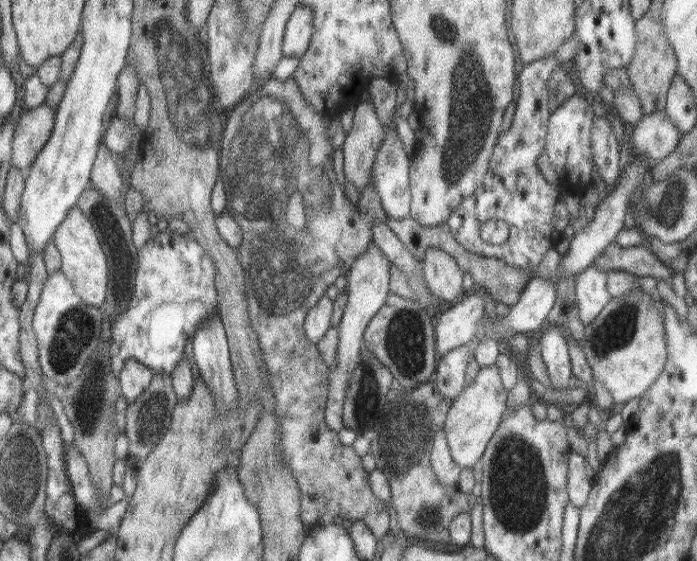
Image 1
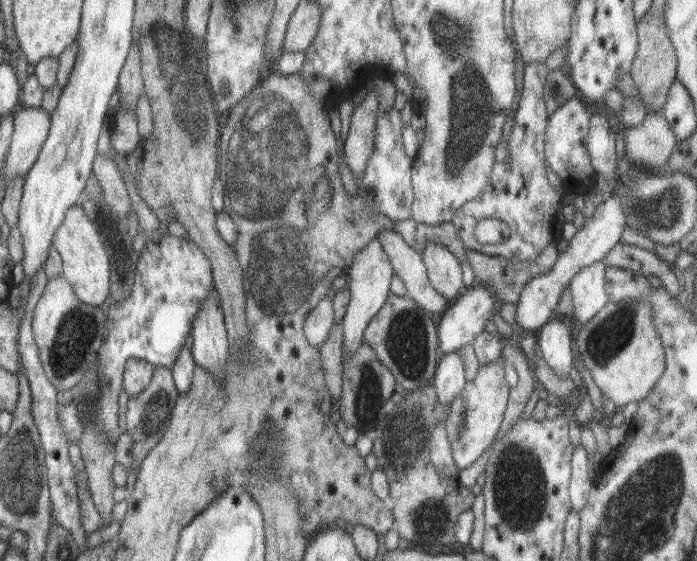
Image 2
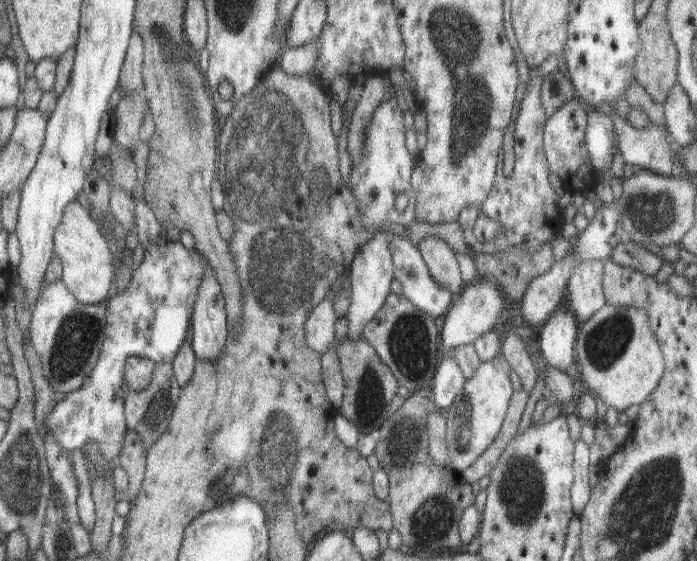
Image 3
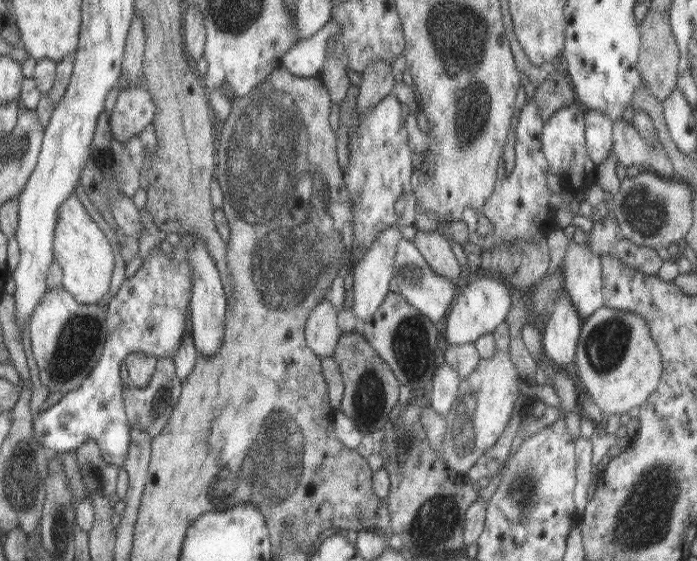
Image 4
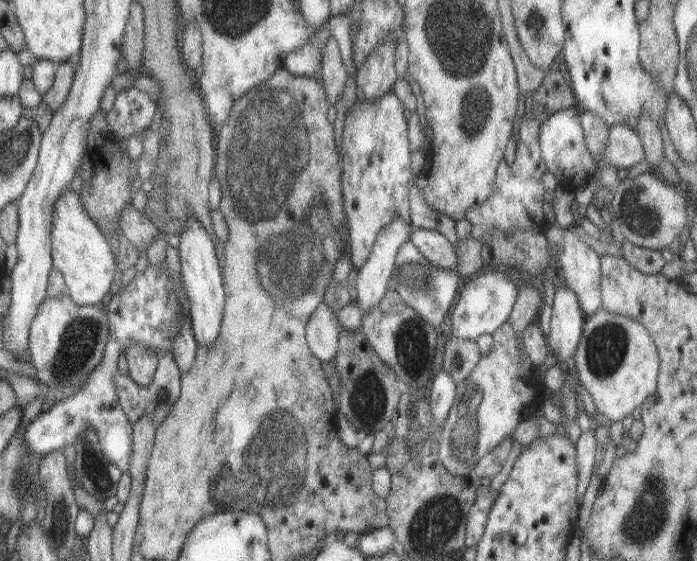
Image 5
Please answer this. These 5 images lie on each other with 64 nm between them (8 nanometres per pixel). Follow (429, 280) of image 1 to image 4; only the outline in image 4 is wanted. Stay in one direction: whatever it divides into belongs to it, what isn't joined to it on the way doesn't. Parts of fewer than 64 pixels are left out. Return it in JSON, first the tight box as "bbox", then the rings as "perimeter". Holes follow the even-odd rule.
{"bbox":[413,230,463,284],"perimeter":[[[417,230],[413,244],[421,250],[423,258],[429,262],[429,266],[441,274],[447,276],[453,284],[459,282],[459,276],[463,276],[459,270],[459,262],[455,258],[455,254],[451,252],[451,244],[449,240],[441,234],[441,232],[425,232],[425,230]]]}

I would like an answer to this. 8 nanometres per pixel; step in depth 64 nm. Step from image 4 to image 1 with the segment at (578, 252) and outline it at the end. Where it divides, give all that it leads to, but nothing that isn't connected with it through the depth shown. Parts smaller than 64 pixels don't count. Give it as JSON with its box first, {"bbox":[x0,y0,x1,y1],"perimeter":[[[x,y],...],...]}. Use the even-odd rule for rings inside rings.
{"bbox":[575,266,613,324],"perimeter":[[[597,266],[585,268],[575,278],[575,304],[579,312],[579,320],[583,324],[591,324],[599,312],[613,298],[607,292],[607,272],[601,272]]]}

